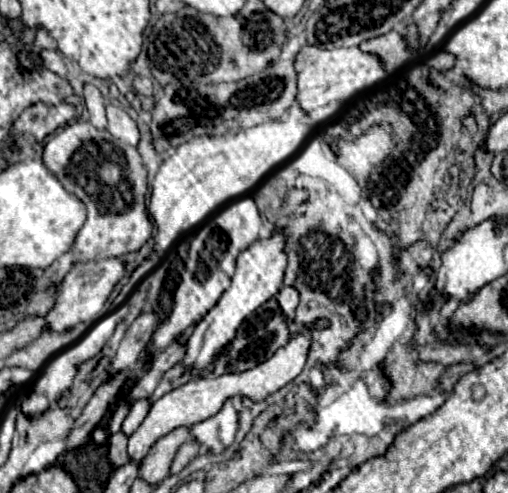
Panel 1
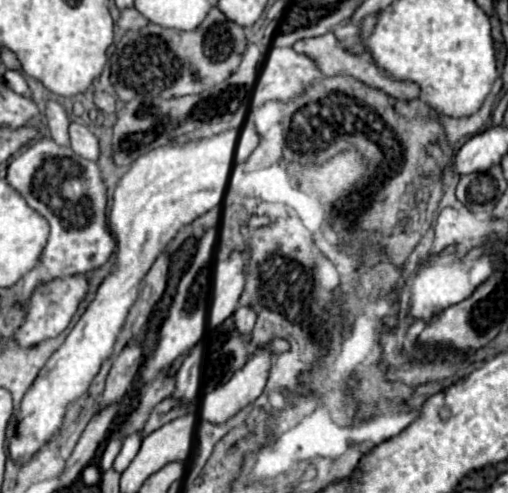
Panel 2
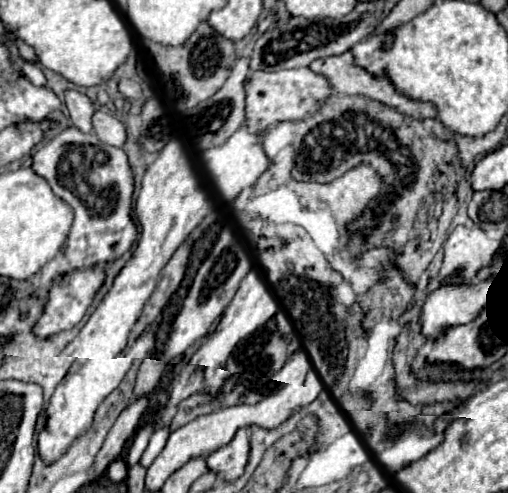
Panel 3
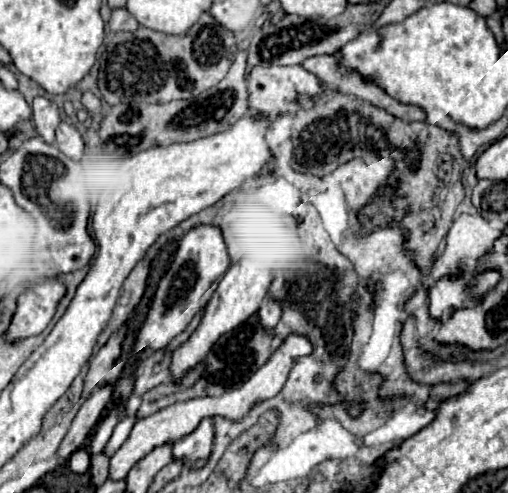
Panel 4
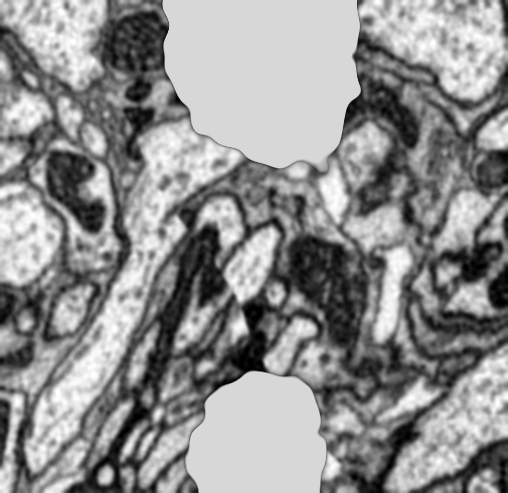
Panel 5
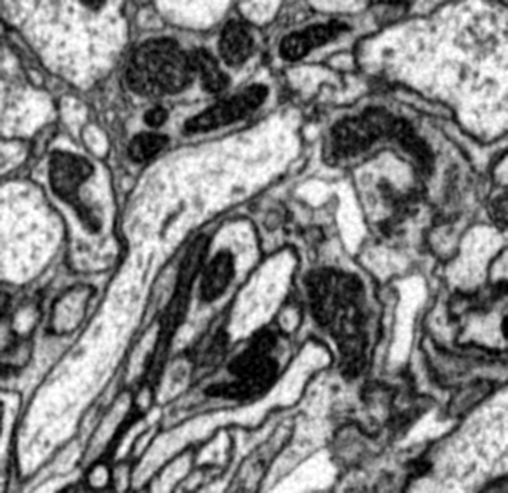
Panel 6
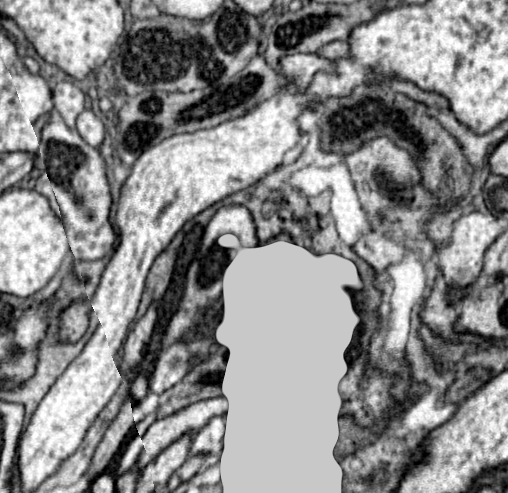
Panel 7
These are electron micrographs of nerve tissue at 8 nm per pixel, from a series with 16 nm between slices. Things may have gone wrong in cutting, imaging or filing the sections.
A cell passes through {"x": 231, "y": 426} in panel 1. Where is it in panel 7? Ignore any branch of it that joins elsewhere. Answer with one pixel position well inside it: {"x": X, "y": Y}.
{"x": 209, "y": 441}

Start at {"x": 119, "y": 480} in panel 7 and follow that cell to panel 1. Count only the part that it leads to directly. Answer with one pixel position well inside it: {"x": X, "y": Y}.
{"x": 118, "y": 444}

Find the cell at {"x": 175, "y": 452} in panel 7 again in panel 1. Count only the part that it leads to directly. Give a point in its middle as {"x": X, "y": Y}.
{"x": 155, "y": 468}

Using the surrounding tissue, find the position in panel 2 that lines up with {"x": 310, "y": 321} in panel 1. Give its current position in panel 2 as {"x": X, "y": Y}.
{"x": 267, "y": 343}

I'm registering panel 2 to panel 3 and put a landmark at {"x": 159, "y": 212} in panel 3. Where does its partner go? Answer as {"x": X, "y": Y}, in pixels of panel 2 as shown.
{"x": 131, "y": 226}

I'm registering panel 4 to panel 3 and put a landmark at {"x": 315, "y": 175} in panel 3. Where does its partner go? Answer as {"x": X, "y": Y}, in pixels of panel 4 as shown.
{"x": 311, "y": 169}

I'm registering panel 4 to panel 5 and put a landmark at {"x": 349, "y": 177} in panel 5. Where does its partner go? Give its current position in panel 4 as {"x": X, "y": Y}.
{"x": 351, "y": 197}

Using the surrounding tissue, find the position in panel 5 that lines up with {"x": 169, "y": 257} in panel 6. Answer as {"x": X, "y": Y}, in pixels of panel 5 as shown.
{"x": 169, "y": 254}

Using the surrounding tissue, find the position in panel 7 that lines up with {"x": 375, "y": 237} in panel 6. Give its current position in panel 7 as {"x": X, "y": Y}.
{"x": 371, "y": 226}

